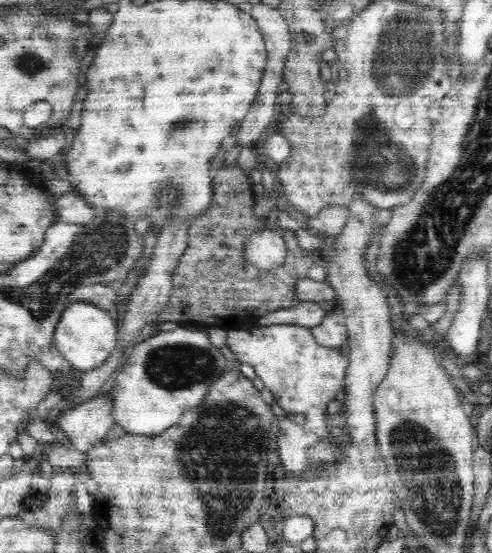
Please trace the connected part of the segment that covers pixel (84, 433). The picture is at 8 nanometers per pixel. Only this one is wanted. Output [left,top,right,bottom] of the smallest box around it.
[57,393,114,453]

